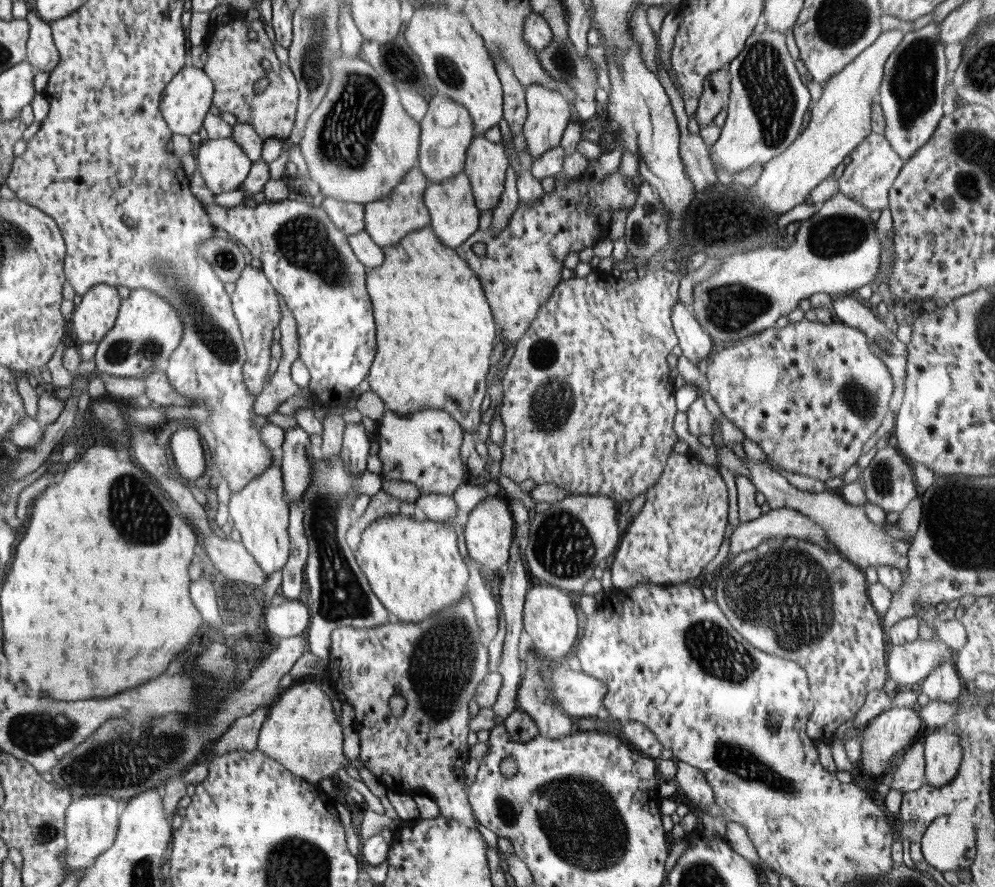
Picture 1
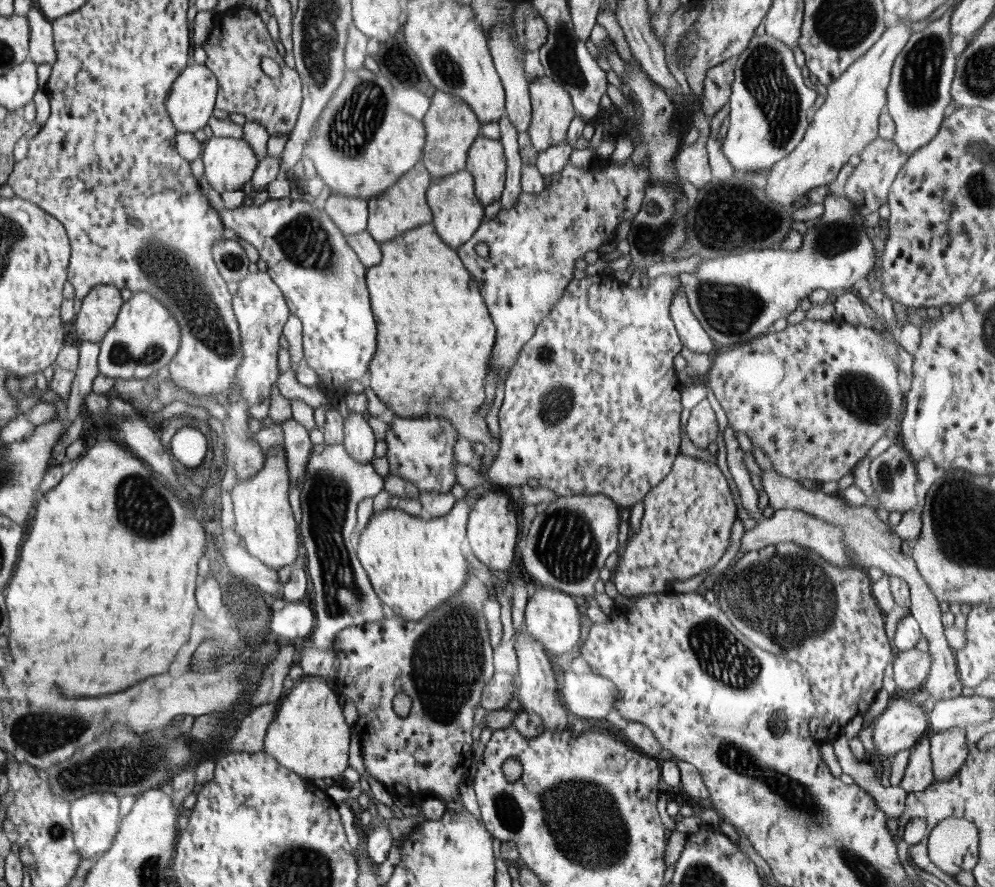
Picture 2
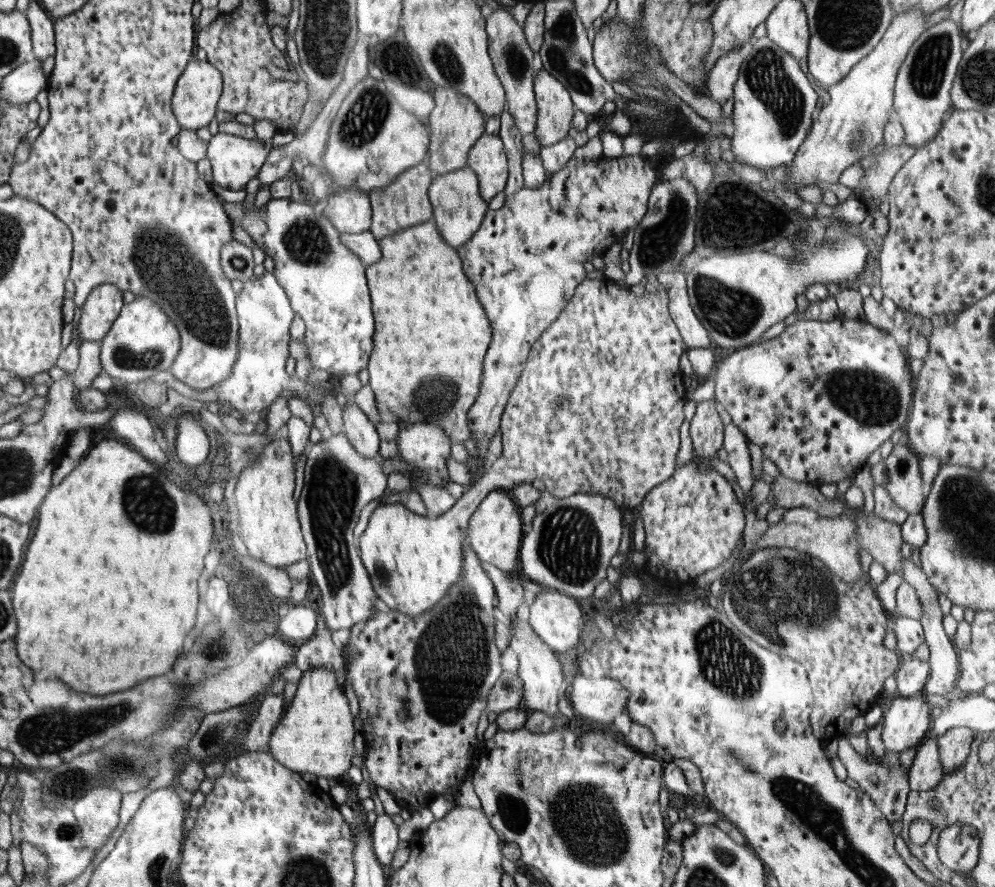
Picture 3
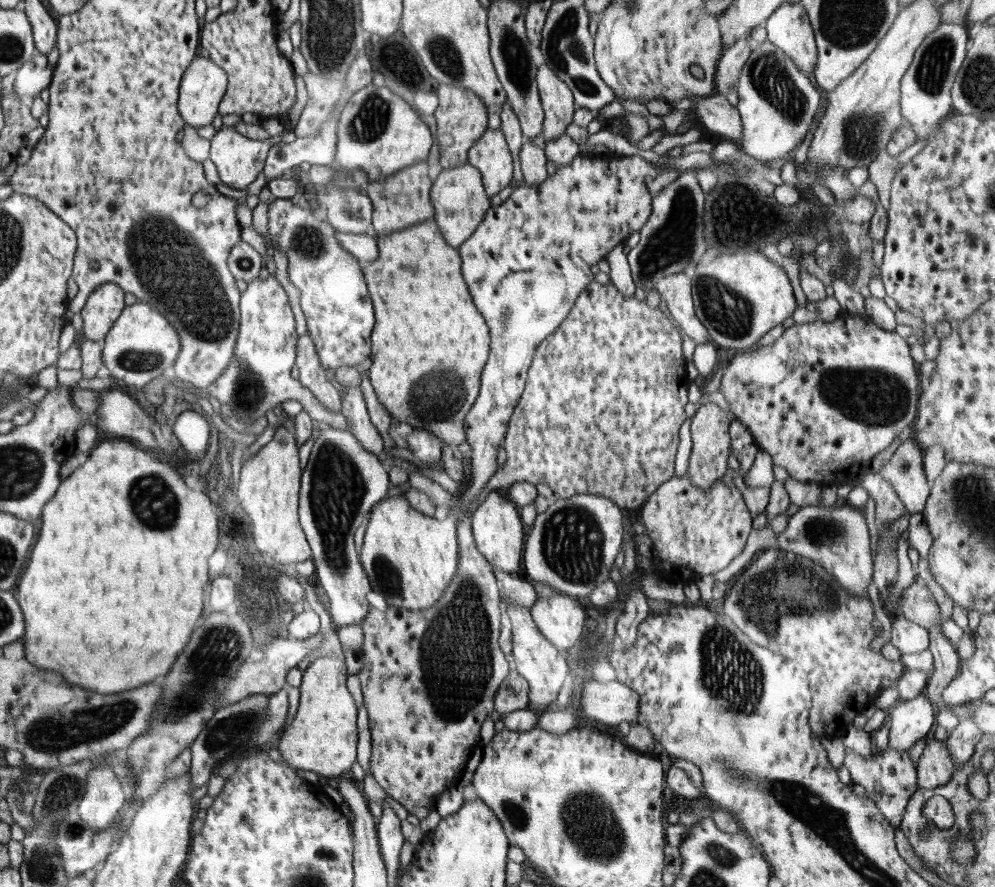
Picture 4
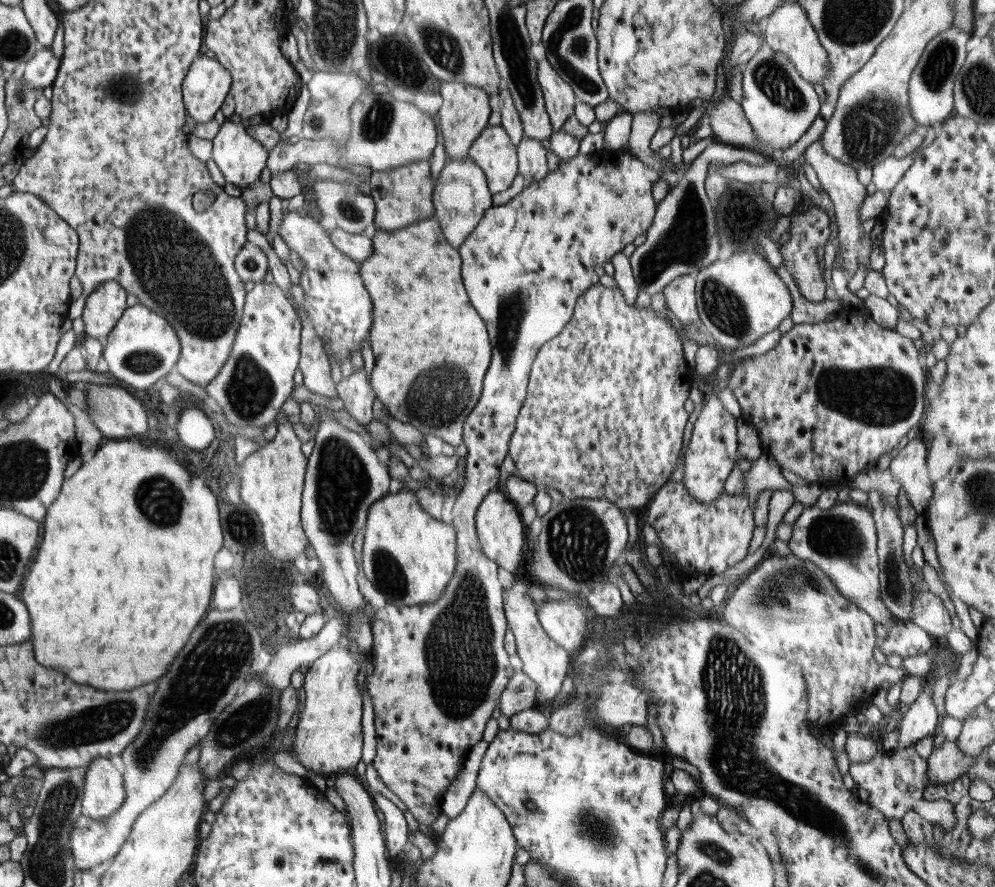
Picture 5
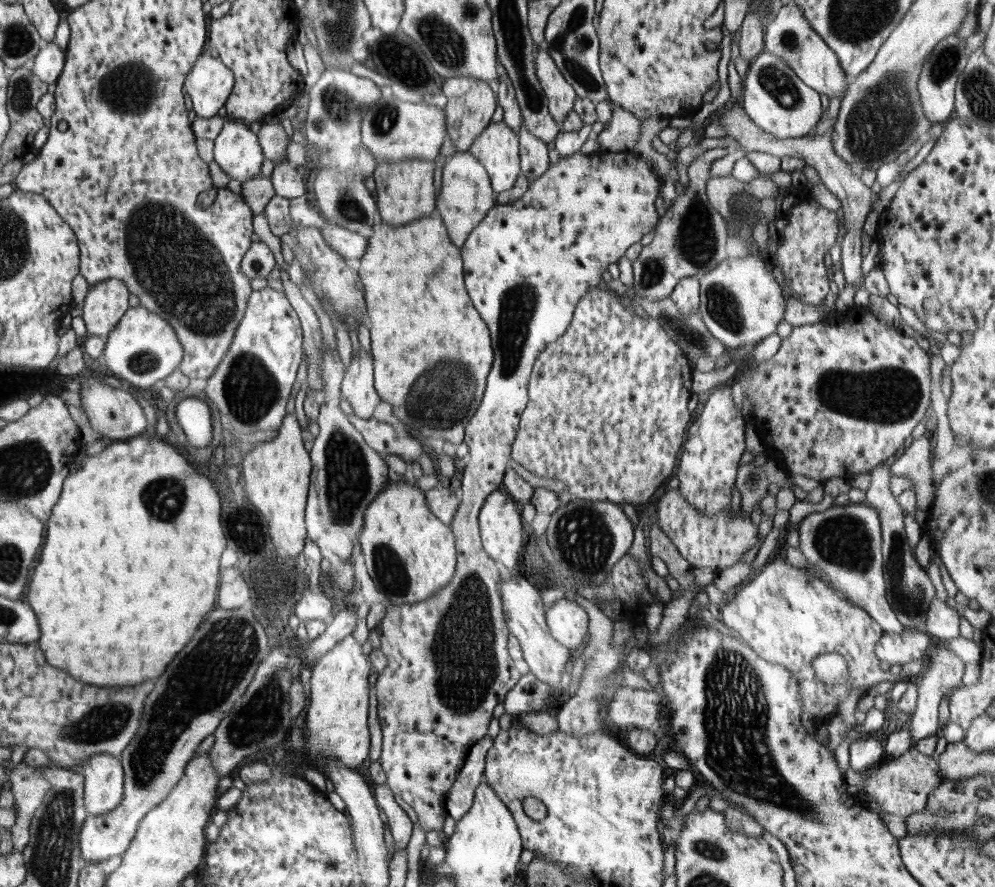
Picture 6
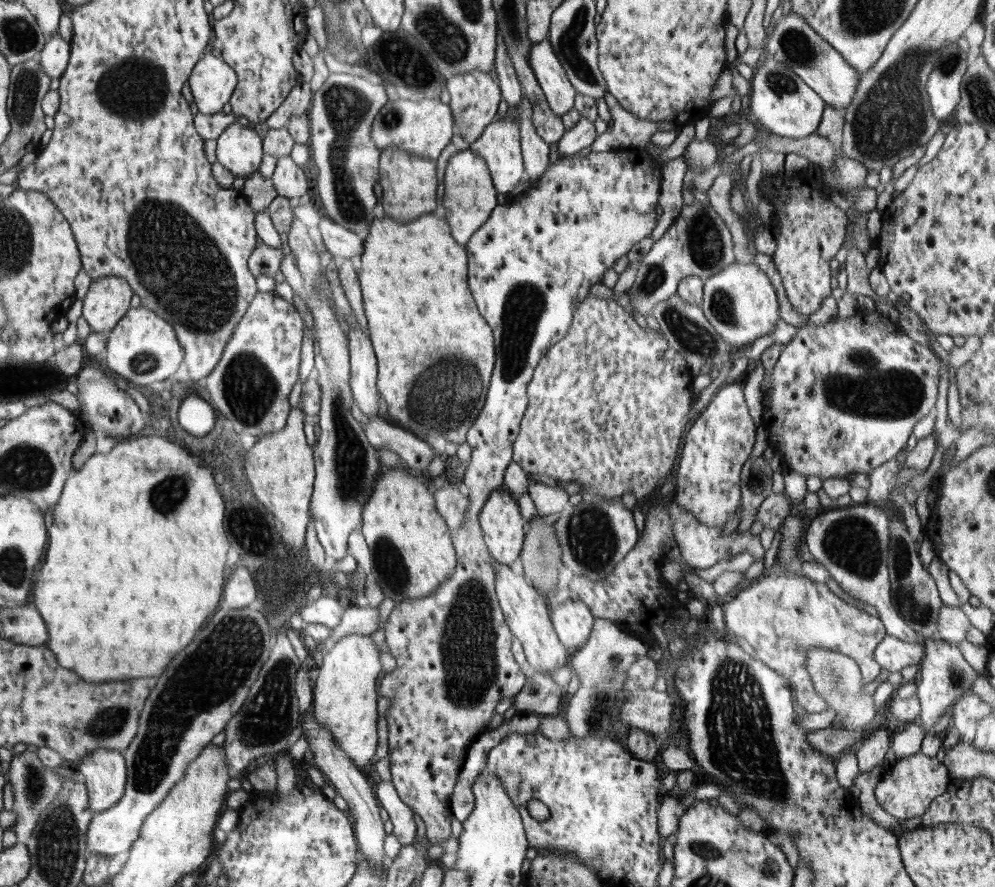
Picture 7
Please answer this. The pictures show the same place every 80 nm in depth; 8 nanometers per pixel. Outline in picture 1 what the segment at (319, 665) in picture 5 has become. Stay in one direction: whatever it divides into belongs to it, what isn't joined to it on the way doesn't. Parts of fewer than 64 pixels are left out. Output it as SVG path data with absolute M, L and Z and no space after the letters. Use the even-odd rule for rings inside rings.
M305 682L289 687L286 692L270 705L267 719L262 724L256 750L265 753L285 766L289 772L301 777L310 784L319 784L323 779L336 775L338 770L349 765L349 760L344 756L344 734L342 725L336 720L336 714L332 707L332 698L322 690L322 687L314 682Z

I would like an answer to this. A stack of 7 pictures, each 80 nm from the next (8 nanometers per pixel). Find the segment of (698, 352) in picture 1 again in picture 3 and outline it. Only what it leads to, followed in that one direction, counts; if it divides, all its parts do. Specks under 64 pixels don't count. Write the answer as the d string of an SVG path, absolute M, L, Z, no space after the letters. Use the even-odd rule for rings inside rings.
M679 271L662 273L656 277L655 283L668 289L669 313L685 346L690 349L713 347L707 331L690 306L686 292L686 274Z

